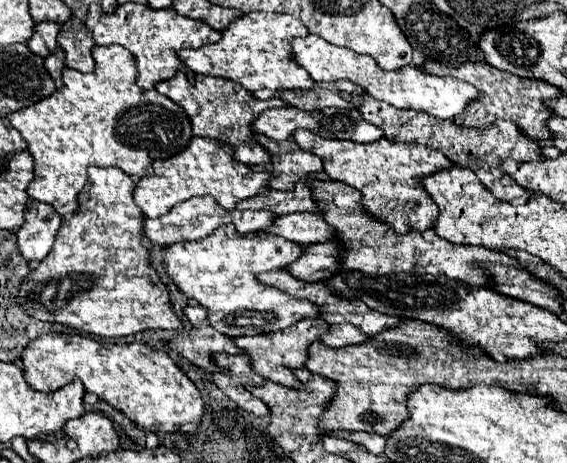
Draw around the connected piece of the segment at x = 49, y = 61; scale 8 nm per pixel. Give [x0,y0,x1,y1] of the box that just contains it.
[45,49,65,81]

